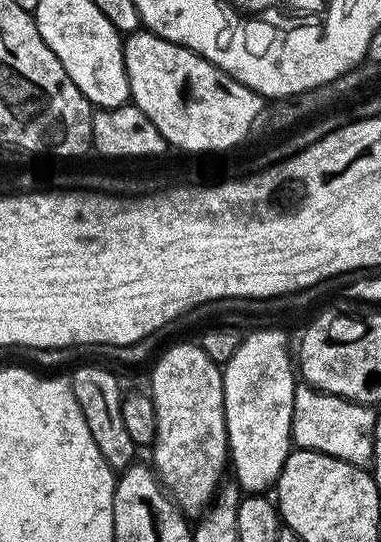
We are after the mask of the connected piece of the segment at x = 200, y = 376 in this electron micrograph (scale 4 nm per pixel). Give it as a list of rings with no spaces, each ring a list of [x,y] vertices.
[[[199,342],[176,343],[153,365],[150,394],[158,417],[151,466],[185,516],[199,517],[216,498],[230,463],[221,364],[210,361]]]

